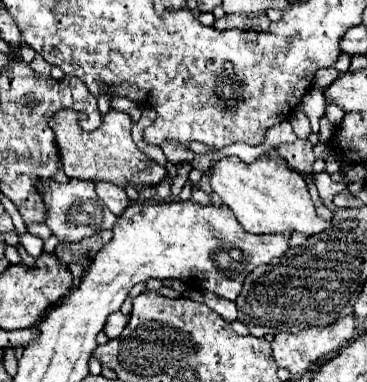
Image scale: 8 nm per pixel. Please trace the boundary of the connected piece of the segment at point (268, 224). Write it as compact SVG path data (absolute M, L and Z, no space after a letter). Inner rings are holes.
M262 154L252 164L246 164L240 158L230 156L216 162L210 170L212 170L210 178L212 190L222 198L222 202L234 212L238 222L250 234L292 230L312 236L324 232L330 226L328 222L318 218L304 176L288 168L280 158Z

